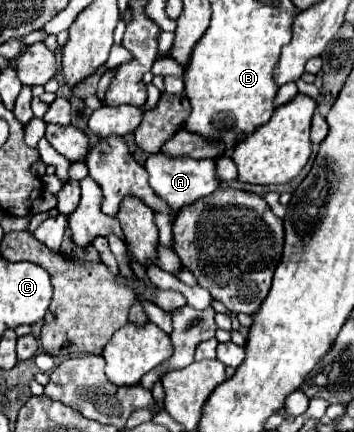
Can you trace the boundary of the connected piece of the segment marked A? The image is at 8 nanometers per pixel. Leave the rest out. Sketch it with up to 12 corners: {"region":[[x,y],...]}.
{"region":[[151,155],[149,185],[171,213],[213,193],[213,159]]}

